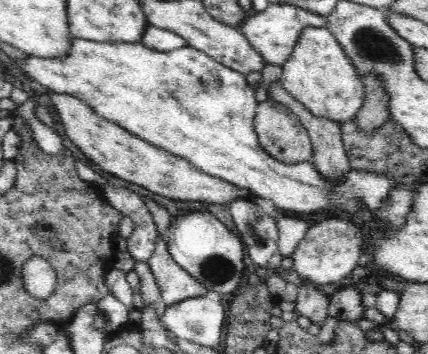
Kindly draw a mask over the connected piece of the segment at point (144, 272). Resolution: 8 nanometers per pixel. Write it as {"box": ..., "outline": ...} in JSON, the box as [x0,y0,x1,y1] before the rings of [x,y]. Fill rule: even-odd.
{"box":[134,262,167,319],"outline":[[[147,262],[134,263],[134,269],[139,276],[139,299],[141,300],[141,311],[153,308],[155,316],[163,319],[167,310],[167,305],[164,303],[161,290],[151,274],[151,269]]]}

